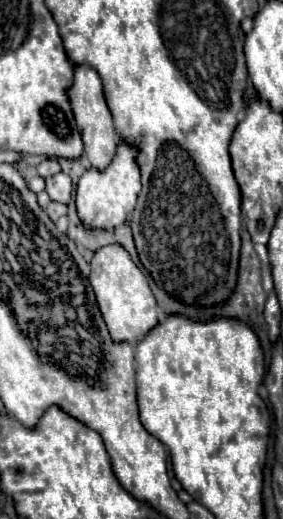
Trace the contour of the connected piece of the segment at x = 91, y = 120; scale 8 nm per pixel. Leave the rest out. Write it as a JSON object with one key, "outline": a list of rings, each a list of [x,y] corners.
{"outline":[[[74,66],[74,84],[68,90],[68,96],[70,96],[70,104],[72,104],[72,110],[74,110],[78,130],[82,134],[84,154],[86,154],[90,166],[98,168],[102,172],[114,160],[120,138],[114,130],[112,114],[110,114],[110,110],[106,106],[106,100],[104,100],[104,94],[102,94],[102,80],[96,74],[96,70],[92,70],[88,66]]]}

